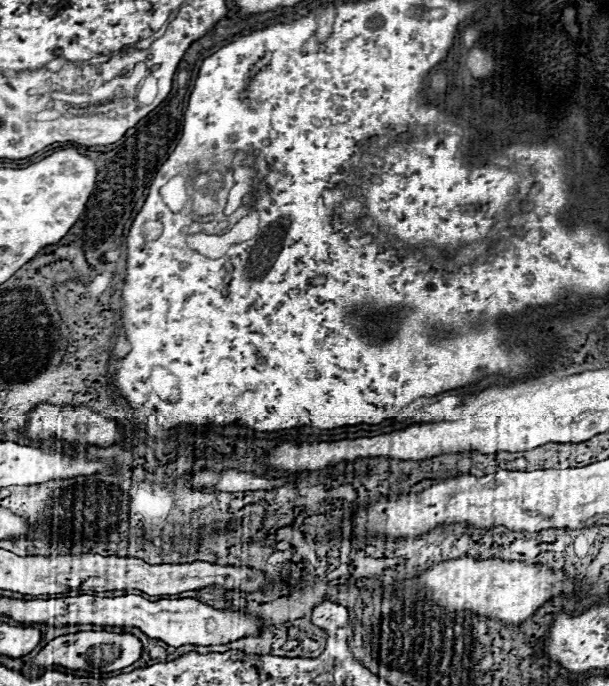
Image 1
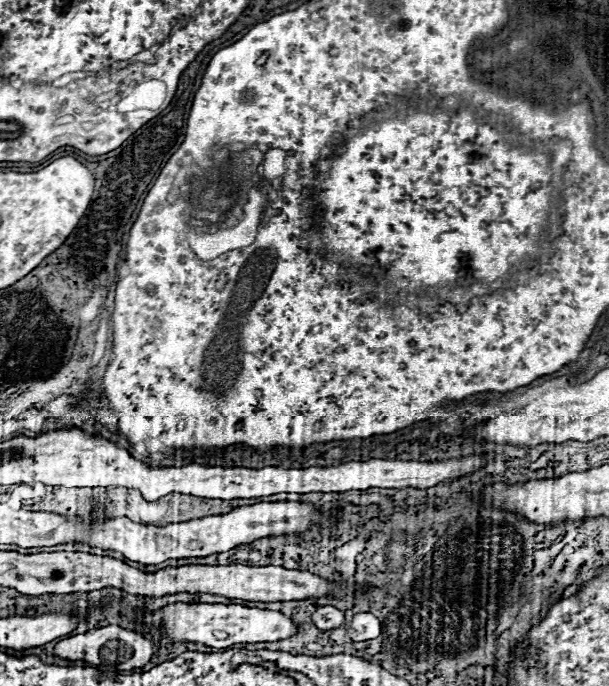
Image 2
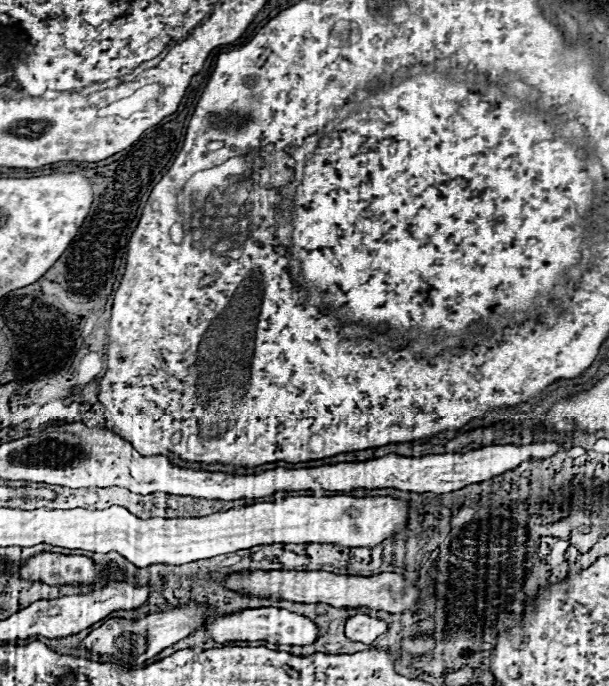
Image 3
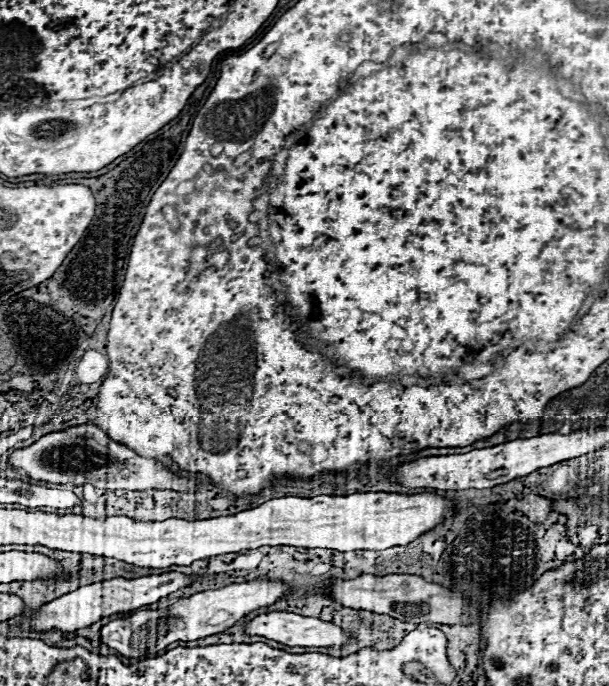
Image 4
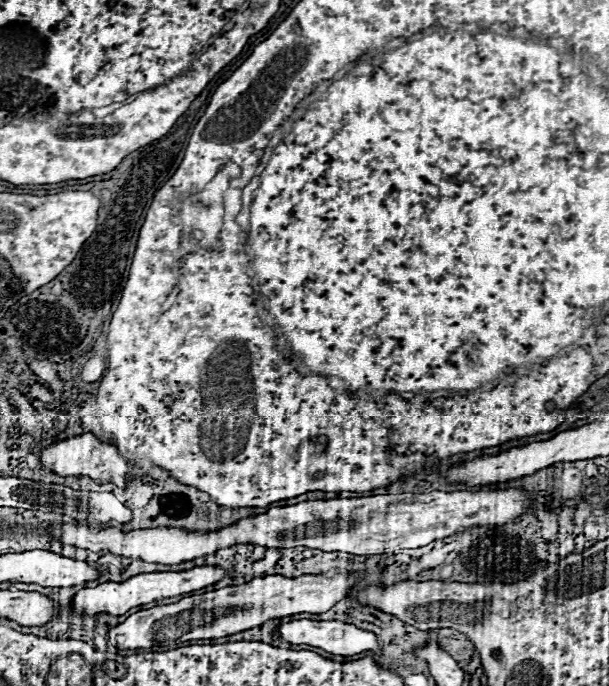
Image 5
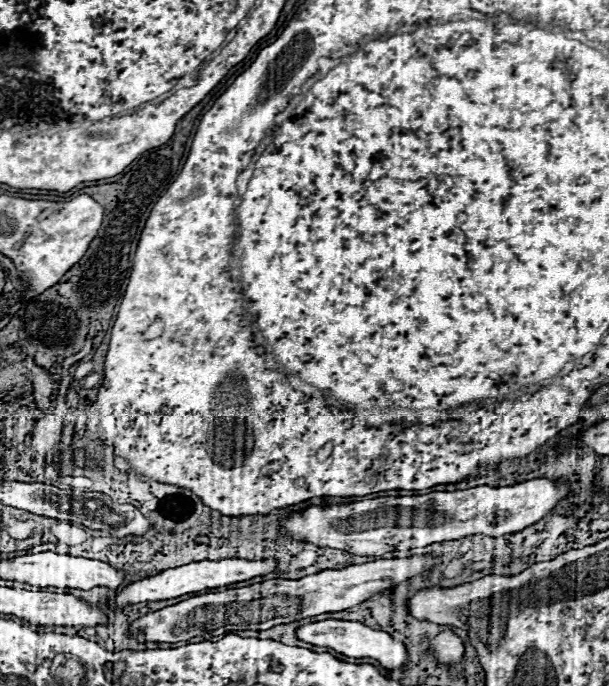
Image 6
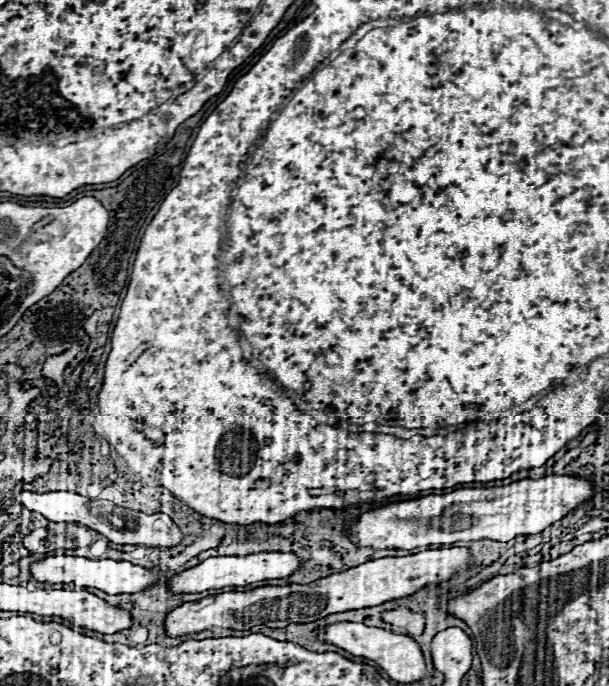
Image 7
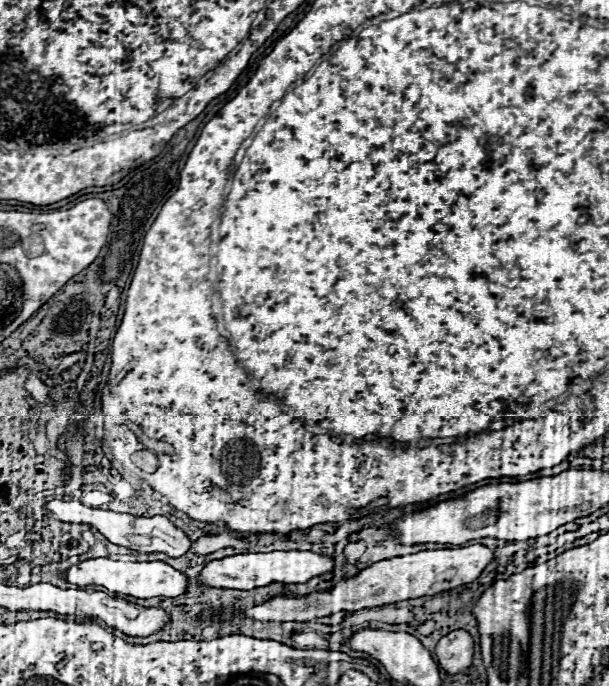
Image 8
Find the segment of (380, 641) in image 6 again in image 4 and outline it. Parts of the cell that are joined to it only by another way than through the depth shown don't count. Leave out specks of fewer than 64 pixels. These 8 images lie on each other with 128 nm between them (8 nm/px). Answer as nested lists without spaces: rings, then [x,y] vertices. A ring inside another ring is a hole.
[[[266,612],[258,614],[244,624],[246,634],[264,636],[268,640],[286,644],[286,646],[342,646],[348,642],[348,632],[342,628],[318,620],[300,616],[294,612]]]

